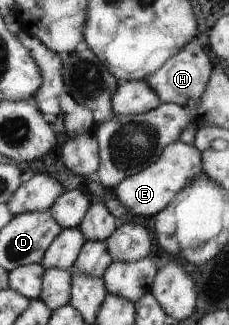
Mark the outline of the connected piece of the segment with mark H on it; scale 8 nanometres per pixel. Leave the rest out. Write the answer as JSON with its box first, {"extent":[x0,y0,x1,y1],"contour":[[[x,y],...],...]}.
{"extent":[145,39,212,111],"contour":[[[193,39],[184,50],[171,57],[156,74],[145,79],[145,82],[157,93],[161,103],[175,103],[193,111],[202,101],[202,94],[207,90],[212,75],[212,63],[208,53],[204,51],[204,47],[198,45],[197,39]]]}

